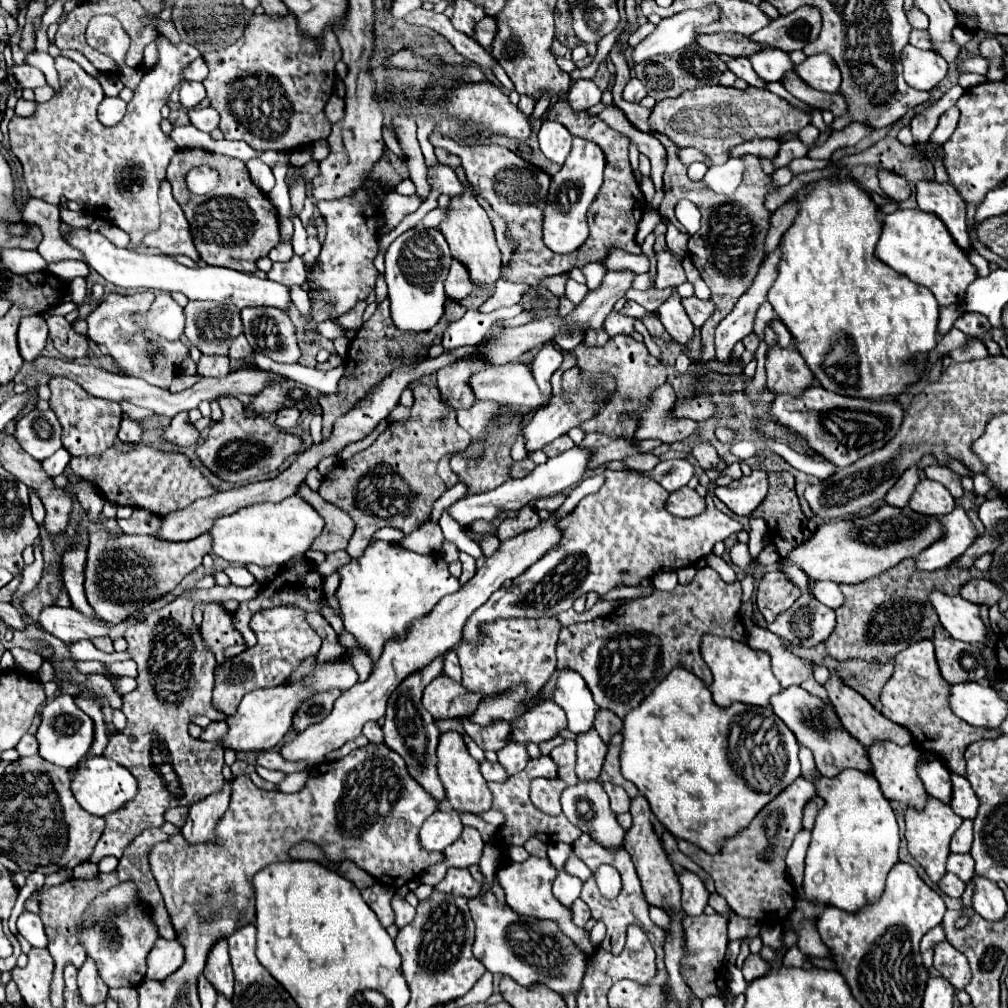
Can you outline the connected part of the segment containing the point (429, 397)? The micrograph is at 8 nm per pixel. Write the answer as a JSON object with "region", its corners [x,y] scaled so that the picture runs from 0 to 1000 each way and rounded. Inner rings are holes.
{"region":[[[416,380],[410,385],[410,393],[412,397],[404,417],[388,419],[370,442],[336,458],[316,484],[318,494],[346,508],[352,518],[352,528],[344,542],[348,554],[356,554],[362,548],[362,542],[376,524],[388,522],[406,530],[420,522],[428,514],[430,498],[441,488],[439,476],[434,472],[434,458],[441,450],[461,446],[467,438],[465,429],[451,419],[451,413],[445,413],[438,421],[441,403],[434,384]]]}

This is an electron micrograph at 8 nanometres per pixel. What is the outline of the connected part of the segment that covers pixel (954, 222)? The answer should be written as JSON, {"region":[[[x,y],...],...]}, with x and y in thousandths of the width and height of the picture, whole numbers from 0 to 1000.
{"region":[[[920,179],[912,181],[910,204],[916,210],[928,212],[939,224],[945,240],[959,252],[961,260],[967,264],[969,274],[979,274],[983,270],[981,260],[963,246],[959,234],[959,222],[957,222],[957,200],[943,183],[930,183]]]}

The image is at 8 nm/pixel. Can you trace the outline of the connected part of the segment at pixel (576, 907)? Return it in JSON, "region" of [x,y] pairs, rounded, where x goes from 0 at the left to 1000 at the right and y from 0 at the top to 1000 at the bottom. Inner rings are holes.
{"region":[[[570,893],[570,897],[568,897],[566,903],[568,903],[568,917],[574,919],[574,921],[578,921],[584,915],[584,911],[586,911],[586,905],[584,905],[582,897],[578,893]]]}

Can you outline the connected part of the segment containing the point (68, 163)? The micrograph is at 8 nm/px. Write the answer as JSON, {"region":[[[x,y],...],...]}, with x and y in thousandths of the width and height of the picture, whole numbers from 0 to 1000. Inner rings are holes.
{"region":[[[158,34],[158,60],[156,65],[146,69],[138,85],[134,87],[134,95],[126,105],[124,119],[118,125],[102,125],[96,119],[96,105],[100,101],[100,85],[98,81],[88,75],[76,62],[57,56],[55,67],[61,79],[61,93],[53,95],[45,103],[37,103],[37,111],[29,117],[15,115],[9,121],[9,137],[11,149],[19,157],[23,165],[23,177],[33,196],[41,196],[49,202],[59,202],[59,196],[74,198],[82,208],[88,208],[92,214],[100,218],[108,218],[110,222],[118,224],[130,234],[130,244],[140,244],[142,234],[158,226],[158,200],[156,190],[160,181],[166,177],[164,169],[172,151],[176,151],[176,143],[160,131],[160,107],[166,103],[168,93],[178,83],[178,75],[184,65],[188,65],[193,58],[197,58],[197,50],[189,44],[178,42],[170,44],[162,34]]]}

